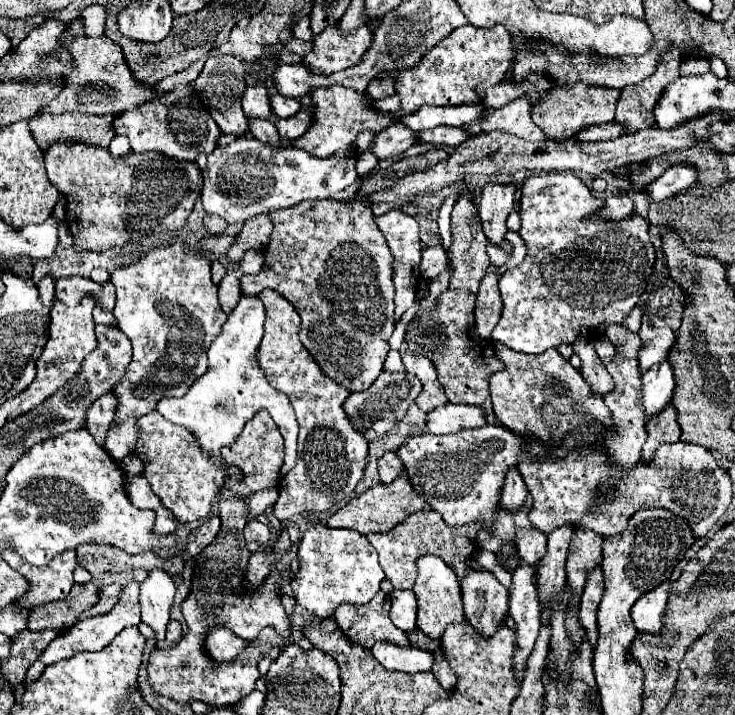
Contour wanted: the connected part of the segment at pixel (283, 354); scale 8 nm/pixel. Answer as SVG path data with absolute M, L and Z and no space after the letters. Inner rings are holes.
M264 290L260 292L260 300L264 302L266 308L266 322L264 322L264 338L258 350L258 362L262 370L266 372L268 382L284 392L290 398L290 404L296 412L296 420L300 426L298 434L298 458L296 466L281 478L279 482L279 497L274 505L274 515L280 521L289 521L295 515L304 515L307 512L326 512L340 500L348 498L356 484L360 482L364 468L366 468L366 456L368 456L368 440L350 424L348 416L342 410L344 400L348 398L348 390L338 386L334 380L328 380L314 358L308 354L308 350L302 346L298 340L298 330L300 330L300 316L294 310L294 306L276 290Z

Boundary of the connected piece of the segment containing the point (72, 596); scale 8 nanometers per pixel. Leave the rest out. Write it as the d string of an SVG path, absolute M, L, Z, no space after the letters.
M94 582L74 584L68 598L42 604L28 616L28 630L56 630L58 634L72 628L78 616L98 602L98 586Z

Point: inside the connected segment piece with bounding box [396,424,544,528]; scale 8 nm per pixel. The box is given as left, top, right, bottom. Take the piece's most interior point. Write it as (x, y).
(460, 475)

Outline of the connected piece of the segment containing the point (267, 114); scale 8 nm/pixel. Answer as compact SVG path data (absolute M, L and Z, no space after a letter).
M262 82L248 84L242 94L242 108L248 118L272 118L270 102L268 102L268 88Z

